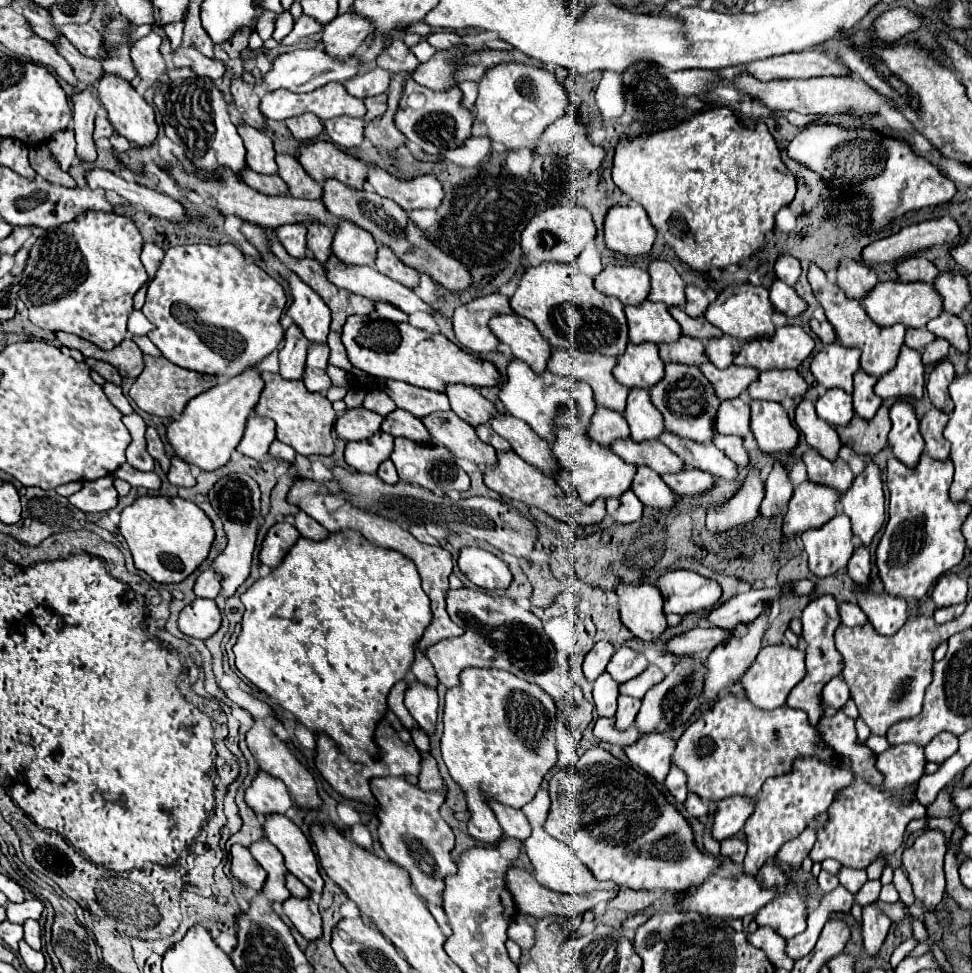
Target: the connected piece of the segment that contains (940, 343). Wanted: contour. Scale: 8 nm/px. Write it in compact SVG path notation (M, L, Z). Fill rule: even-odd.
M936 338L932 344L926 346L926 350L922 354L924 366L938 364L940 360L946 360L948 358L948 350L950 350L950 344L946 340L942 340L942 338Z

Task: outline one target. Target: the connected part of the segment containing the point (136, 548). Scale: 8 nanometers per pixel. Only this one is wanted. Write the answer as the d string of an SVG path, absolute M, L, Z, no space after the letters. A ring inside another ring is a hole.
M140 496L132 506L122 510L120 534L128 542L138 570L146 572L154 582L180 584L206 558L214 542L210 518L190 500L166 496Z

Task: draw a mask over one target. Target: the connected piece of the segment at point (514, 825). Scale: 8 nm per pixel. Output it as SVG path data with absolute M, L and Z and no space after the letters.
M490 802L490 808L494 810L502 830L504 830L504 836L528 838L530 824L528 824L526 816L522 814L522 810L514 810L514 808L508 808L508 806L498 804L498 802Z

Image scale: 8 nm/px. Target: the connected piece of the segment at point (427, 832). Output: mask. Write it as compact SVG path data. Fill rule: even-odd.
M372 778L370 788L380 802L378 838L382 850L390 862L408 872L418 896L430 904L442 906L444 878L456 874L456 864L450 856L454 848L454 832L438 812L444 798L436 792L424 792L418 786L408 784L404 778Z

